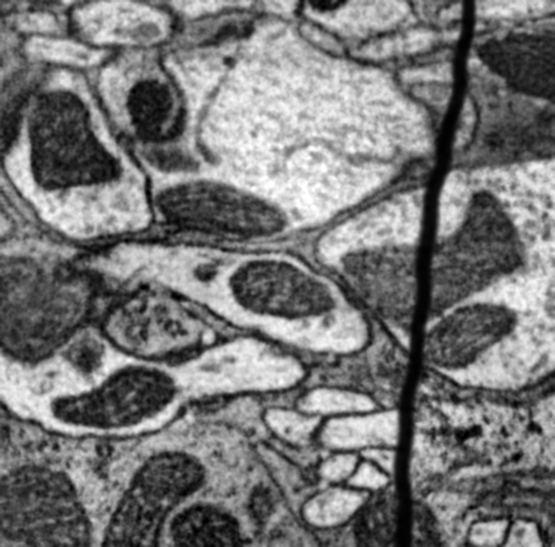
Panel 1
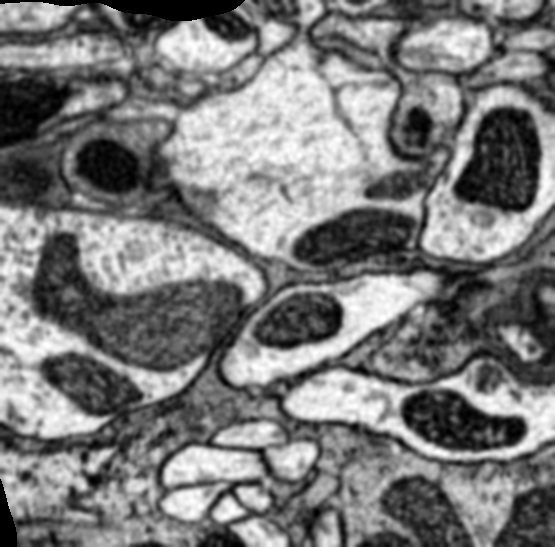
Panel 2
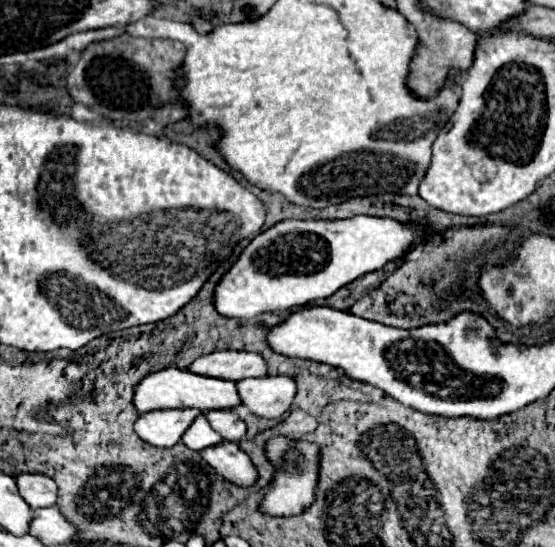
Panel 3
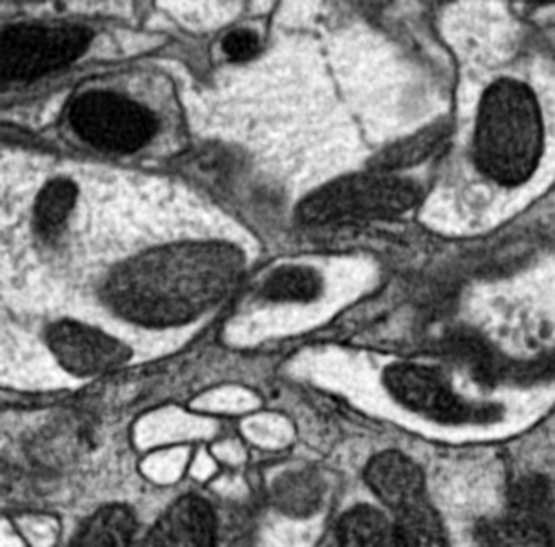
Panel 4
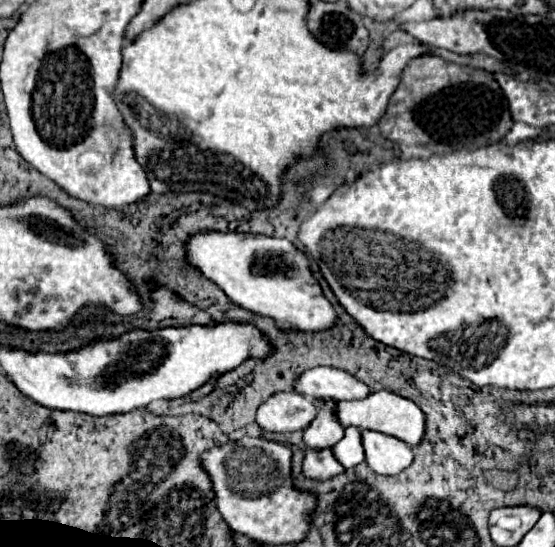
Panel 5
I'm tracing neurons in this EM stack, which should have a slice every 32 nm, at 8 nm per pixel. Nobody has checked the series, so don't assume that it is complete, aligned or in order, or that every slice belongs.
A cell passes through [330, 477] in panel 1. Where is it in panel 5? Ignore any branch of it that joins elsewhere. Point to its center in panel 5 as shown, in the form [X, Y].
[325, 430]

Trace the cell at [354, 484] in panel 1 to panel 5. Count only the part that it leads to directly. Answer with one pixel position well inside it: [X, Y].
[350, 451]

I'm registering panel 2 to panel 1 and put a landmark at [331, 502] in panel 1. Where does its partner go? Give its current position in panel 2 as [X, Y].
[264, 535]

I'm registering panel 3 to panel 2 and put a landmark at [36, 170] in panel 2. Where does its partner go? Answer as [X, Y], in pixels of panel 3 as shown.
[43, 81]

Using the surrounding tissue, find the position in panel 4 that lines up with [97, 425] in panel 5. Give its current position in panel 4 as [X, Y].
[455, 455]

